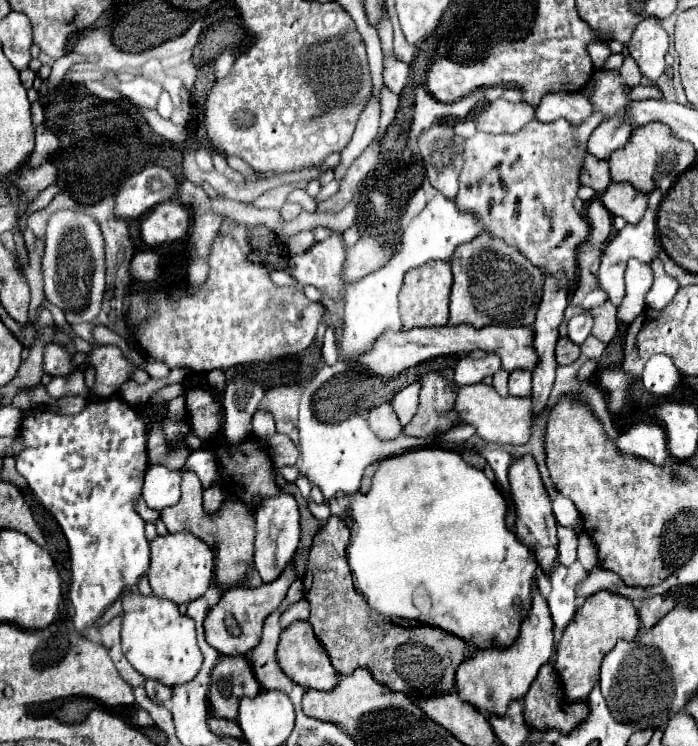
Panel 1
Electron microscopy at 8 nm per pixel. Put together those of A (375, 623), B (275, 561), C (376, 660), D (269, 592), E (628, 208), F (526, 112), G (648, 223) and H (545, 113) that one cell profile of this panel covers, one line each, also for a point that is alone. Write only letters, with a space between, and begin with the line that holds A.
A C
B
D
E
F
G
H

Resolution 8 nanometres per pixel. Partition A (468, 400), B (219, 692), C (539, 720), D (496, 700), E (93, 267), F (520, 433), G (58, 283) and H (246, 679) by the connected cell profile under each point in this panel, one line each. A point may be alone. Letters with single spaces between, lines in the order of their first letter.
A F
B H
C
D
E G

